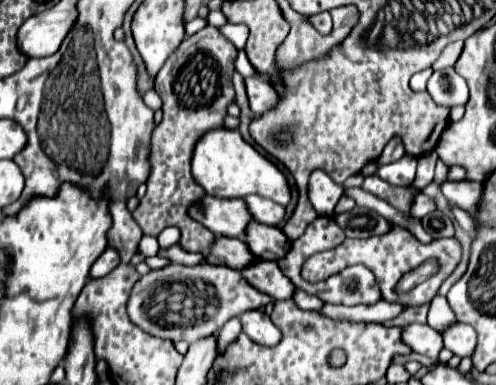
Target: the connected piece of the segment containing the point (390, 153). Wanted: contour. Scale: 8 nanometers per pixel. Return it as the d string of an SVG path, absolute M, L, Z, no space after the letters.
M393 137L393 139L387 143L387 147L383 149L381 157L379 157L375 163L377 163L377 167L381 167L381 165L387 165L387 163L393 163L393 161L401 159L403 155L405 155L405 149L403 149L401 139L399 139L399 137Z

